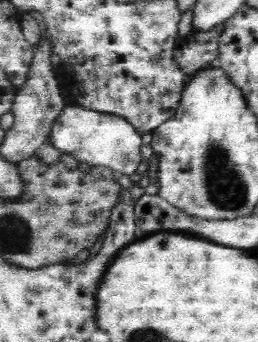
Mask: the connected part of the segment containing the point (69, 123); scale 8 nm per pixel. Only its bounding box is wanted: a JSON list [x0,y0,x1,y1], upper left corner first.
[50,105,143,175]

